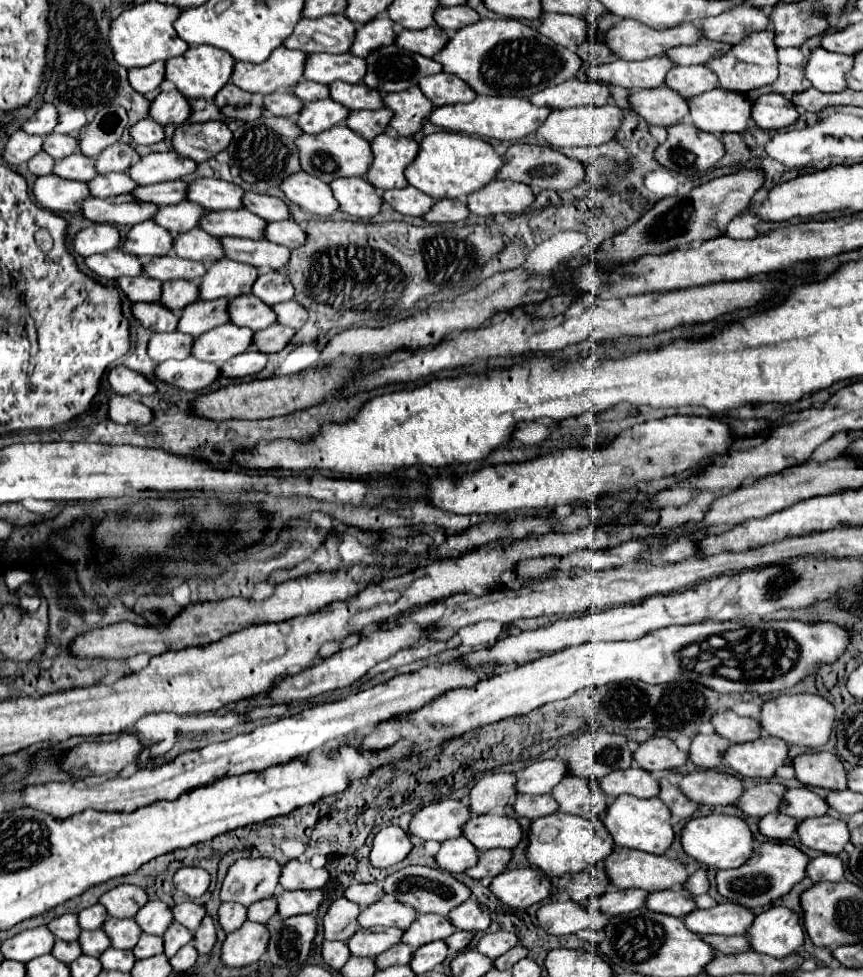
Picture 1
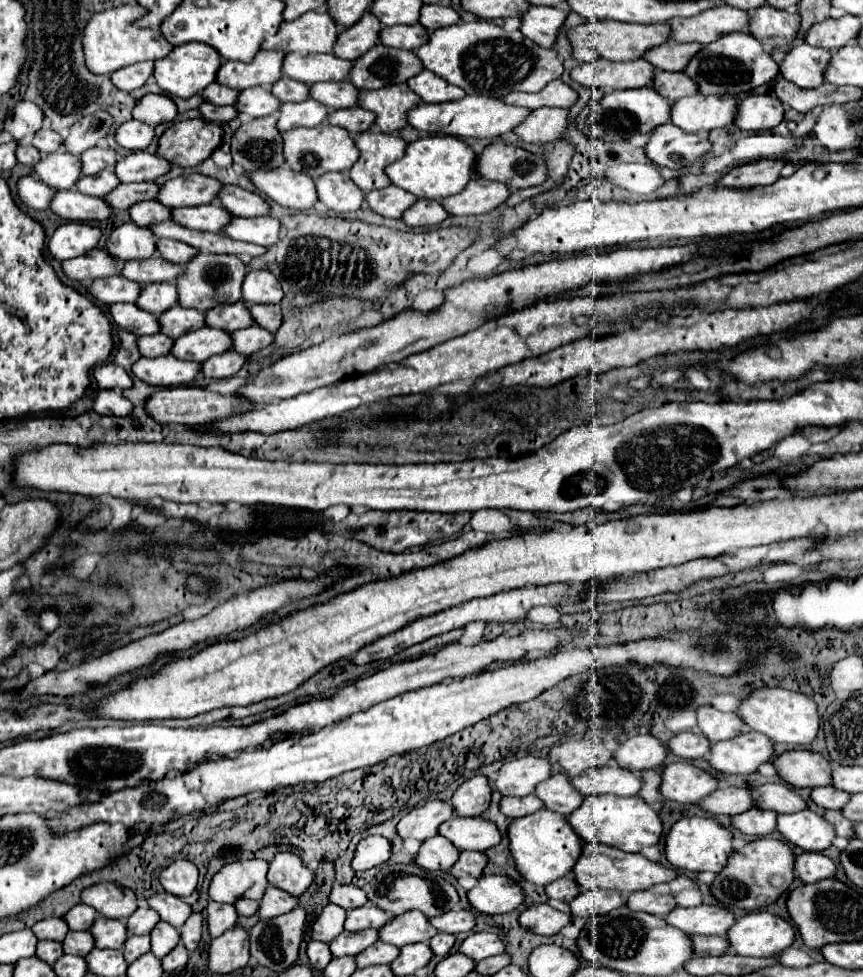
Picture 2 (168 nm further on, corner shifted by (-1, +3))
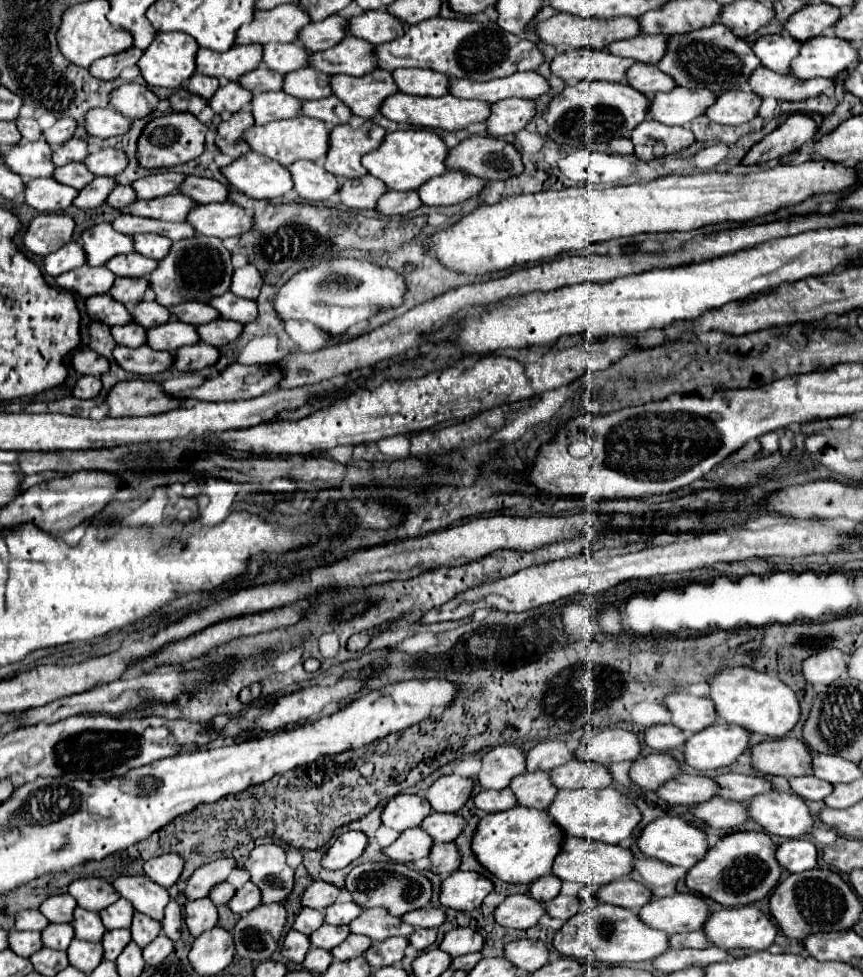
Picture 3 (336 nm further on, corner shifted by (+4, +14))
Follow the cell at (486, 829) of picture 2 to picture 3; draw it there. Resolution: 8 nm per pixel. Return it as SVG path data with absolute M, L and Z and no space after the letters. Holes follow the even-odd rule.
M433 811L423 821L423 829L435 839L435 843L455 841L463 833L465 827L467 827L465 817L457 815L457 813L437 813L437 811Z

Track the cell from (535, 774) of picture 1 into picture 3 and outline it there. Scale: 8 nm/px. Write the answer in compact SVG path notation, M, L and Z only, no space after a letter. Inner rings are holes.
M501 745L483 755L479 783L483 789L505 789L513 777L527 771L525 753L515 745Z

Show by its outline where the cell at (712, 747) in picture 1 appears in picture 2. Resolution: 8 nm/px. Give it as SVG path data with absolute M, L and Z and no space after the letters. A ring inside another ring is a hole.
M682 732L682 734L676 734L670 738L668 750L684 760L696 760L696 758L702 758L708 754L710 742L700 734Z

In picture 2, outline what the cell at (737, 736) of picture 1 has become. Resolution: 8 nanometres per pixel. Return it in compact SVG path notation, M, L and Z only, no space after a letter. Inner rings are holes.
M700 706L696 710L696 720L700 732L710 740L730 740L746 730L744 722L734 712L720 712L712 706Z

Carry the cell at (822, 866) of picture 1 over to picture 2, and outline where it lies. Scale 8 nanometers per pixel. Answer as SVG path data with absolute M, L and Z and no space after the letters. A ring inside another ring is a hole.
M802 852L794 862L794 874L806 884L832 878L834 870L834 862L820 852Z

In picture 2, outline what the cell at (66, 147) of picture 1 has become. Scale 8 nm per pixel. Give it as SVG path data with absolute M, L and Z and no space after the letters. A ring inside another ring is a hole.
M40 130L34 134L32 146L40 152L40 154L50 154L62 148L62 138L54 132L54 130Z

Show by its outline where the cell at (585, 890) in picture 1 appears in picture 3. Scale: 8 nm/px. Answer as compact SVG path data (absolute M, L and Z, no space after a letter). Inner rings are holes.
M555 875L539 877L537 881L531 883L531 891L529 891L529 895L535 897L537 901L549 903L553 897L559 895L559 891L561 891L561 883L563 883L563 881L559 881L559 877L555 877Z

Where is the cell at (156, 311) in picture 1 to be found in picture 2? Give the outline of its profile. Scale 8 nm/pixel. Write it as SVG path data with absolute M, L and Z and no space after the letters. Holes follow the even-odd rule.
M110 304L110 318L116 326L136 334L136 336L146 336L146 334L156 334L160 332L158 318L154 314L148 314L134 304Z

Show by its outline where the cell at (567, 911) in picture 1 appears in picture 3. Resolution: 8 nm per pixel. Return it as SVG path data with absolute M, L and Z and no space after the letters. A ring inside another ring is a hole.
M509 895L495 909L495 921L503 927L513 927L513 929L535 927L545 915L547 915L545 905L533 899L531 895Z

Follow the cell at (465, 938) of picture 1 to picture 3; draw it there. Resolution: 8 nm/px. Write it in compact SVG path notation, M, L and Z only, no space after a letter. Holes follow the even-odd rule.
M415 929L415 933L409 937L409 943L419 949L425 951L429 945L433 945L437 939L437 931L435 929Z

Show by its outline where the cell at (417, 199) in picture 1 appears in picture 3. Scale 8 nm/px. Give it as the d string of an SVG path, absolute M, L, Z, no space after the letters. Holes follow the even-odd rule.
M373 175L343 181L339 195L341 203L353 209L375 209L379 197L387 191L387 185Z

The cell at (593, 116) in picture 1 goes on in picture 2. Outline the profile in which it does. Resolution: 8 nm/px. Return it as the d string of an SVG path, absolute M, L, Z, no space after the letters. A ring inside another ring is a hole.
M536 108L532 110L522 124L514 128L514 134L522 142L554 142L564 138L568 110L564 108Z

